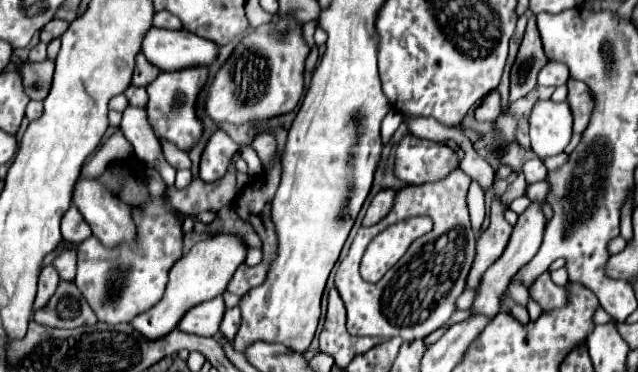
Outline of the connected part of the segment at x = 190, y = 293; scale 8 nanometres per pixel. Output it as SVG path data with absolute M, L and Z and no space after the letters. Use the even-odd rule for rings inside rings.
M212 235L208 239L198 241L184 257L180 257L172 269L170 269L170 281L166 285L164 297L142 315L136 315L130 325L148 341L156 341L166 337L170 331L174 331L180 323L180 319L196 305L210 301L224 293L228 281L232 279L234 271L240 263L244 263L246 257L246 245L240 237L234 235Z

